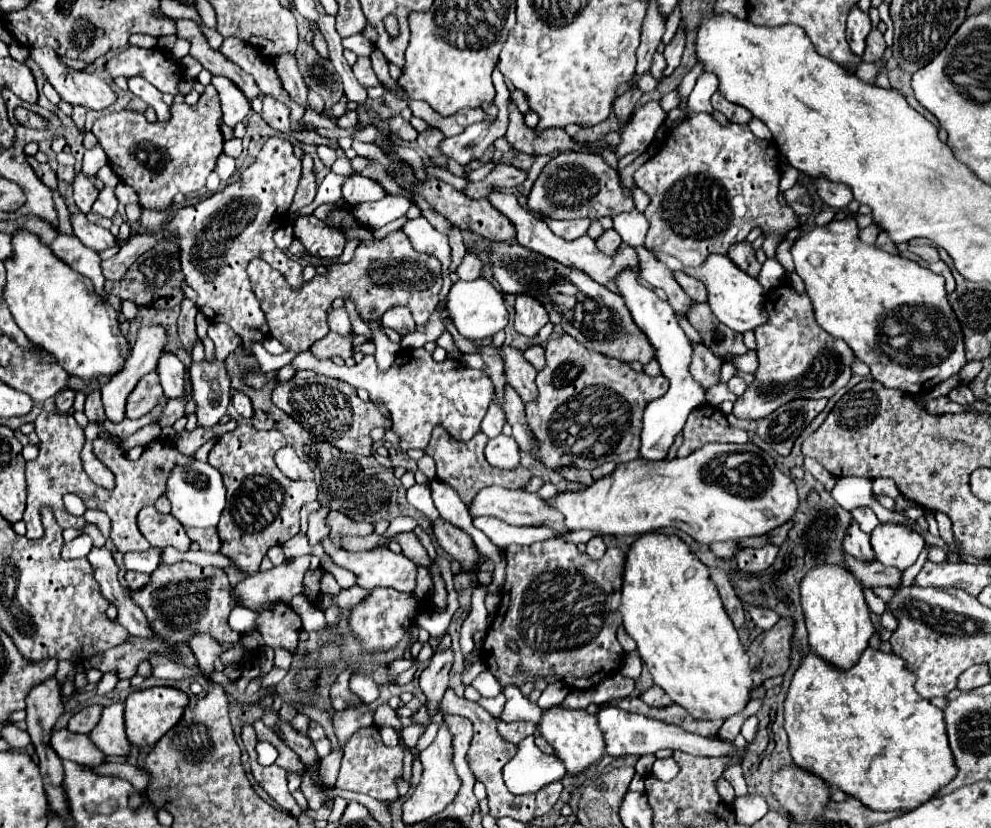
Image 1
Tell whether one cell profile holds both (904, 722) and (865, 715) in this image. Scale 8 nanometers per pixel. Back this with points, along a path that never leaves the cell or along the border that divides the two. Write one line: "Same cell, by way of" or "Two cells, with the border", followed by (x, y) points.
Same cell, by way of (885, 722)

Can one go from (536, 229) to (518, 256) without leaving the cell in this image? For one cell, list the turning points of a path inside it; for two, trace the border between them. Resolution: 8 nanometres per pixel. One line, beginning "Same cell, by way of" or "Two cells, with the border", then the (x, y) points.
Two cells, with the border (513, 242), (520, 244), (523, 248), (537, 252), (541, 256), (553, 259), (563, 266), (580, 270), (597, 282)

